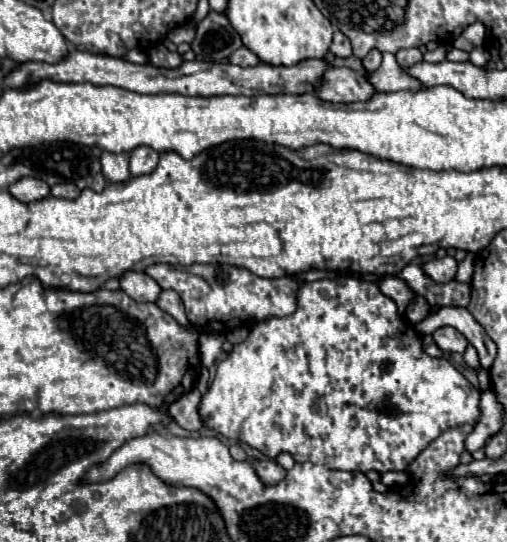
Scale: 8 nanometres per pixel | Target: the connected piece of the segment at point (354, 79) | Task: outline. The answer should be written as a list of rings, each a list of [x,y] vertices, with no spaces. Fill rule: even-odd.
[[[329,66],[323,74],[321,86],[315,94],[327,102],[357,102],[369,100],[375,88],[361,76],[361,72],[349,68]]]

